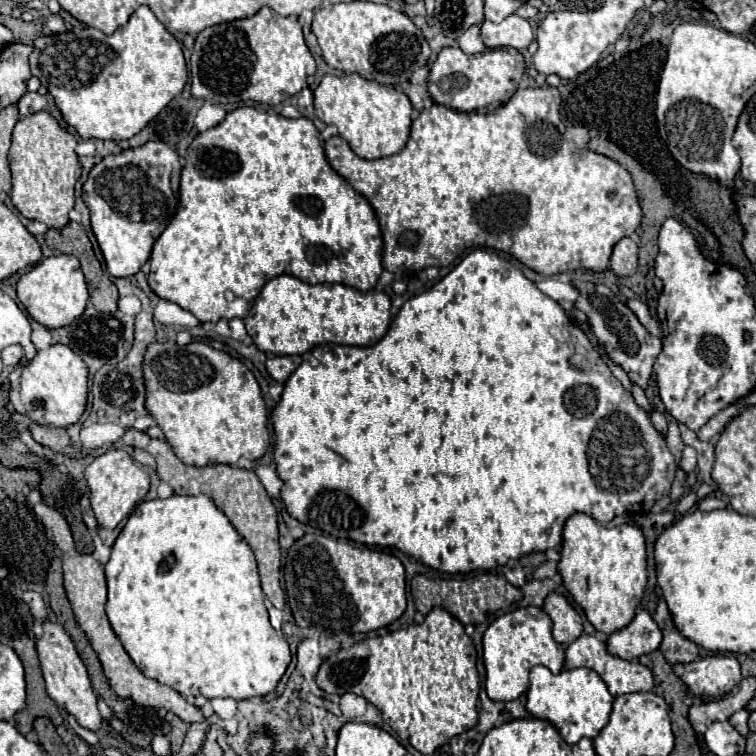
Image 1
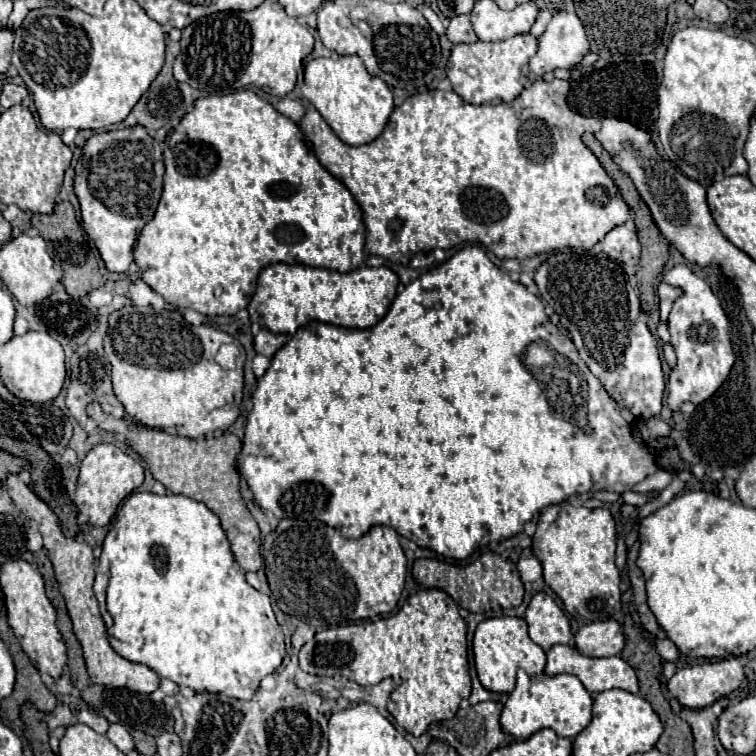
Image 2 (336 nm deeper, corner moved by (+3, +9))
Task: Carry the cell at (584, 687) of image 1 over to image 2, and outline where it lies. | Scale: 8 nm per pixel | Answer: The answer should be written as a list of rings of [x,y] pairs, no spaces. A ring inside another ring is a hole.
[[[520,669],[518,679],[516,679],[516,689],[510,693],[502,709],[500,725],[514,739],[528,739],[532,733],[544,727],[554,729],[558,737],[574,739],[582,729],[590,725],[592,703],[594,703],[592,695],[586,691],[586,687],[576,675],[570,675],[570,673],[560,673],[552,677],[546,673],[528,675]]]

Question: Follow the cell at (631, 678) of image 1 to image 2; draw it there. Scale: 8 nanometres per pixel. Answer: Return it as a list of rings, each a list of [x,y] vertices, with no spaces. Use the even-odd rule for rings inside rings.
[[[554,645],[550,651],[548,651],[548,663],[546,663],[546,669],[544,673],[548,675],[558,675],[558,673],[572,673],[576,675],[584,687],[598,695],[600,691],[606,691],[606,689],[624,689],[624,691],[630,691],[630,693],[638,693],[640,687],[638,687],[638,677],[636,677],[636,671],[620,657],[604,657],[604,659],[594,659],[594,657],[586,657],[582,655],[580,651],[576,651],[572,645]]]

